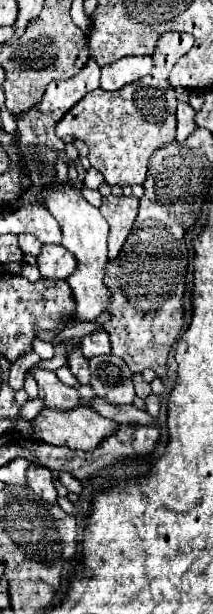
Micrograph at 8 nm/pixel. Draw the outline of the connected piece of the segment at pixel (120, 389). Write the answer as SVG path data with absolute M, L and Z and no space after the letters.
M115 355L91 357L89 373L91 373L91 387L95 389L97 397L113 405L133 403L135 399L135 389L131 381L133 373L129 371L123 359Z

